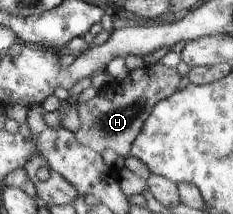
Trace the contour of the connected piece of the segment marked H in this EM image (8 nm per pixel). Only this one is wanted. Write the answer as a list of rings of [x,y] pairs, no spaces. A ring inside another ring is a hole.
[[[159,62],[131,70],[125,80],[103,87],[97,91],[94,98],[77,106],[82,122],[82,128],[74,133],[77,141],[100,154],[110,148],[126,158],[154,105],[159,100],[172,96],[180,80],[176,69]]]

